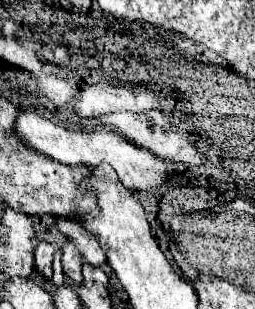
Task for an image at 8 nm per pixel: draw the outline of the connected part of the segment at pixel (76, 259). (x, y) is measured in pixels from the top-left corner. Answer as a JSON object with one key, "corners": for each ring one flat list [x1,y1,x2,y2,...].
{"corners":[[68,242,64,246,64,250,62,250,62,266,64,266,64,274,72,282,76,282,76,284,82,282,82,256,80,256,74,242]]}

